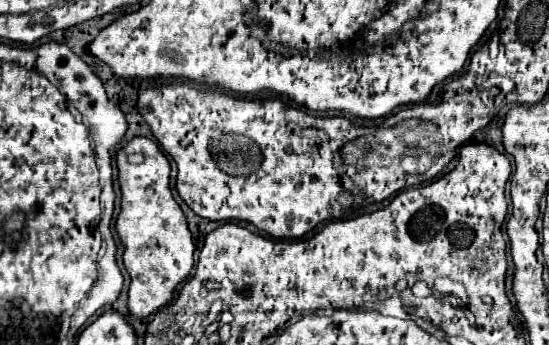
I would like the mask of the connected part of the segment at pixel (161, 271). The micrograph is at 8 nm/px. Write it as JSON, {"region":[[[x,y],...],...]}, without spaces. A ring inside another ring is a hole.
{"region":[[[135,137],[117,151],[121,185],[121,213],[115,229],[125,245],[123,263],[131,277],[129,313],[145,319],[149,313],[173,301],[175,287],[187,279],[193,267],[195,243],[187,219],[175,201],[169,181],[171,167],[159,145],[147,137]]]}

